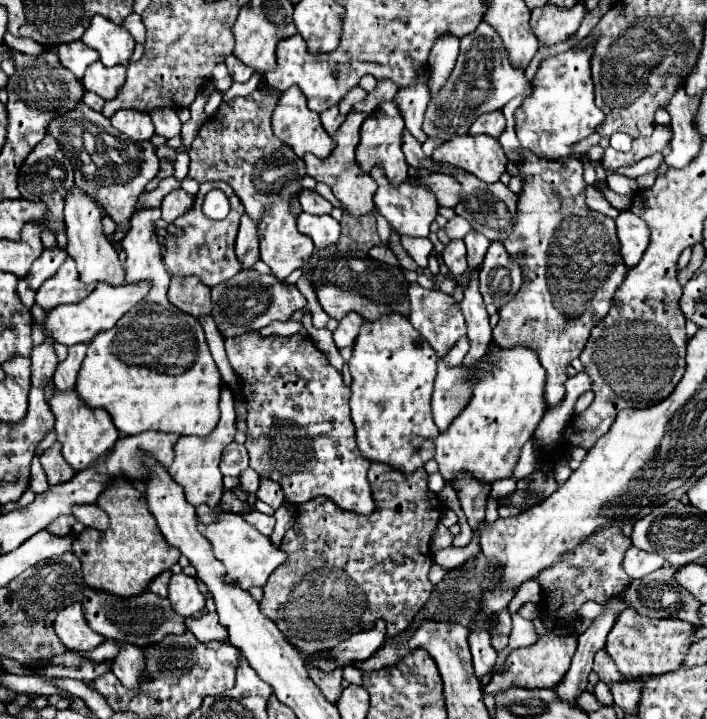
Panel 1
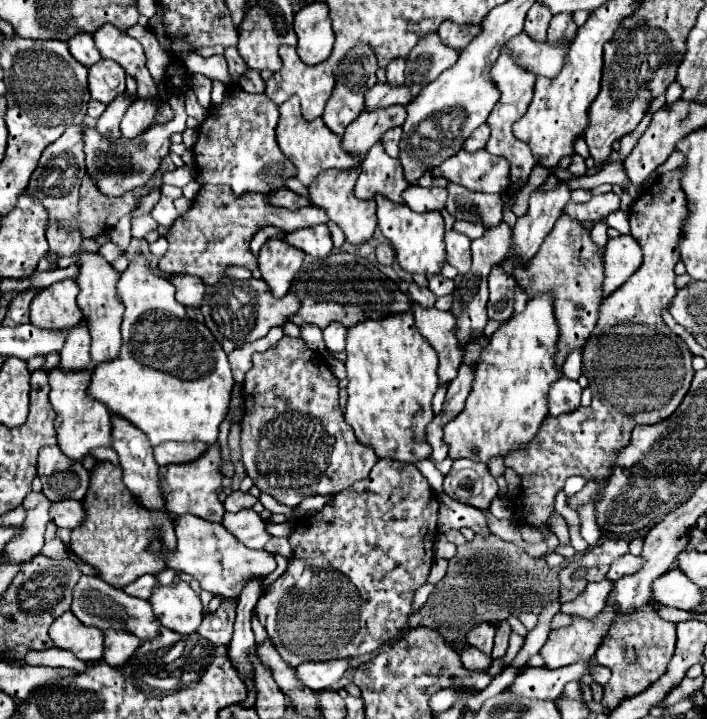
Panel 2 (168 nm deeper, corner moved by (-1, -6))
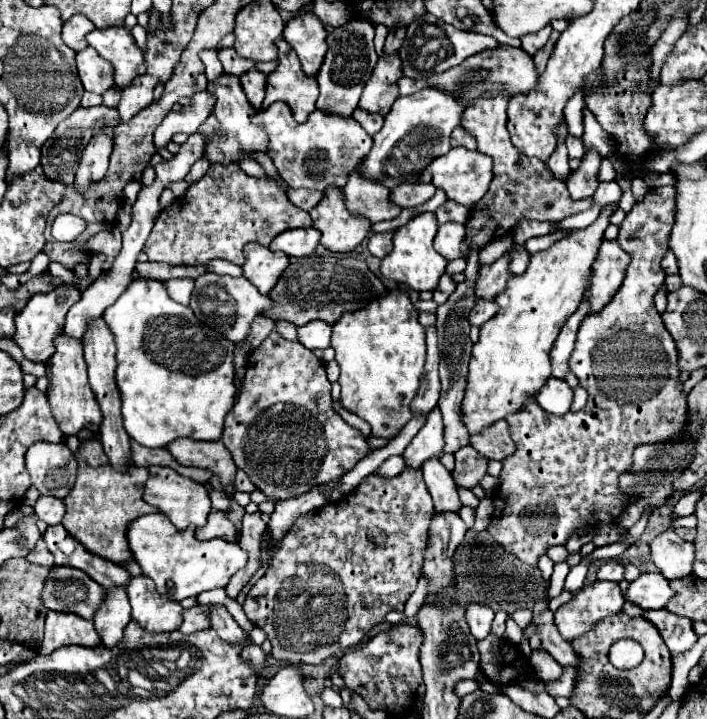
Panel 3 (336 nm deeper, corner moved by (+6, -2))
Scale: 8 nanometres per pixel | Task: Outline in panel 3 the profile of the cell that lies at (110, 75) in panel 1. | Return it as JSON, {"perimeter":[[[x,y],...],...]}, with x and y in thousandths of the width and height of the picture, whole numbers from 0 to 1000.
{"perimeter":[[[123,65],[120,71],[109,74],[109,99],[120,127],[146,132],[154,121],[160,121],[160,90],[149,85],[132,65]]]}

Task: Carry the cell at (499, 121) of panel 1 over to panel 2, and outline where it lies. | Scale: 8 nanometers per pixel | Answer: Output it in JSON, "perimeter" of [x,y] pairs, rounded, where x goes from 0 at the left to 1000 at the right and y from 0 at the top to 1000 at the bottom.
{"perimeter":[[[685,171],[685,177],[676,177],[676,179],[656,196],[656,207],[659,207],[659,210],[685,207],[687,199],[690,199],[690,191],[693,191],[693,177]]]}

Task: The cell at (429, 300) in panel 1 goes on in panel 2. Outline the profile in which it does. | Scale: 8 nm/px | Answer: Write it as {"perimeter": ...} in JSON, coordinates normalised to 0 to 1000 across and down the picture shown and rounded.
{"perimeter":[[[583,424],[588,455],[605,471],[605,477],[620,491],[620,533],[634,535],[653,505],[653,488],[645,474],[645,444],[634,433],[620,433],[614,427],[597,430],[594,424]]]}

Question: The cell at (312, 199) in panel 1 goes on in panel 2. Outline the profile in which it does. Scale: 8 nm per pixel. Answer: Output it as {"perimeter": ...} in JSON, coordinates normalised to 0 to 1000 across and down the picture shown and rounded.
{"perimeter":[[[286,257],[272,288],[255,299],[238,324],[238,349],[223,363],[223,374],[235,382],[266,380],[289,388],[291,396],[303,396],[317,385],[320,371],[339,369],[354,377],[365,371],[362,357],[354,349],[354,335],[371,316],[393,316],[402,324],[464,310],[464,299],[450,288],[430,288],[407,293],[402,288],[388,288],[376,271],[328,271],[322,257]]]}

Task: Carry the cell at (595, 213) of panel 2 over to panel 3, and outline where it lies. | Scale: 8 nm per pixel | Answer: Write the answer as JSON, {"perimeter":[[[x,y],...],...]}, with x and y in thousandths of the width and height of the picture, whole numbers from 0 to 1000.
{"perimeter":[[[706,129],[706,132],[686,132],[669,140],[666,149],[658,152],[655,160],[655,177],[672,188],[675,193],[675,210],[697,218],[697,252],[692,257],[692,266],[686,274],[669,288],[663,296],[663,305],[658,310],[661,327],[658,338],[652,344],[655,357],[663,344],[686,344],[692,335],[720,324],[726,313],[737,305],[760,305],[760,307],[796,307],[799,302],[808,302],[819,293],[830,293],[839,288],[839,277],[819,277],[810,280],[799,252],[788,252],[777,243],[777,235],[768,224],[757,221],[748,224],[745,216],[740,216],[720,193],[717,185],[717,146],[723,132]]]}

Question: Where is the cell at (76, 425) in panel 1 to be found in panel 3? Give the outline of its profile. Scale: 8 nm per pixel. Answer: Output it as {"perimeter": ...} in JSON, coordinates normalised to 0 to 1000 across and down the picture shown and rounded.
{"perimeter":[[[89,463],[81,469],[78,477],[81,488],[66,502],[66,558],[72,563],[75,580],[92,608],[109,605],[123,591],[140,591],[143,588],[143,572],[137,566],[137,558],[129,547],[129,538],[123,533],[123,508],[117,499],[117,480],[112,471],[98,471]]]}

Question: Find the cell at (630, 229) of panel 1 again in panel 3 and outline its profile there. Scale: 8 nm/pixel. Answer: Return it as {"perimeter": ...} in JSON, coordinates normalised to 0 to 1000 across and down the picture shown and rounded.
{"perimeter":[[[853,332],[844,360],[839,366],[839,391],[836,391],[836,433],[844,435],[850,427],[867,416],[873,402],[884,388],[884,377],[890,371],[890,355],[878,346],[873,335]]]}

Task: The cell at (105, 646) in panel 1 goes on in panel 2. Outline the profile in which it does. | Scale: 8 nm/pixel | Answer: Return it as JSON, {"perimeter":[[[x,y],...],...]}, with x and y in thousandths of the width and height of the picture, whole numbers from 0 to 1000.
{"perimeter":[[[82,900],[65,903],[65,905],[42,905],[25,919],[17,919],[23,925],[62,925],[62,928],[91,928],[116,936],[122,930],[122,922],[107,917],[99,905],[88,905]]]}

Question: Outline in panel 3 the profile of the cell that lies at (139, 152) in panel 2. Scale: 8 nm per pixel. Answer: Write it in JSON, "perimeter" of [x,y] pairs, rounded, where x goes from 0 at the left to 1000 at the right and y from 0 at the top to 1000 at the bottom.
{"perimeter":[[[279,129],[270,135],[273,146],[262,149],[259,154],[239,154],[239,160],[231,166],[231,171],[219,179],[219,204],[231,207],[250,185],[273,188],[279,177],[290,168],[290,160],[296,160],[296,149],[301,149],[301,132],[296,129]]]}

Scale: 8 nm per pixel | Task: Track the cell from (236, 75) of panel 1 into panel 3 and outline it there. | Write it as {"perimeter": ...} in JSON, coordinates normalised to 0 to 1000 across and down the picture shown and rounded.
{"perimeter":[[[355,96],[349,102],[344,102],[341,107],[341,118],[347,124],[347,132],[349,138],[364,146],[364,152],[369,152],[369,140],[372,140],[372,132],[375,132],[375,115],[378,115],[378,107],[364,99],[364,96]]]}

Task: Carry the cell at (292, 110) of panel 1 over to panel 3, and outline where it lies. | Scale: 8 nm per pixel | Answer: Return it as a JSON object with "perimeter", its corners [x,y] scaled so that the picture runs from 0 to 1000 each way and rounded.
{"perimeter":[[[389,140],[378,152],[364,157],[361,171],[375,174],[380,188],[380,218],[386,221],[397,249],[420,263],[448,263],[457,266],[465,257],[485,260],[491,255],[494,241],[513,224],[513,218],[525,210],[525,191],[513,182],[513,177],[499,166],[477,166],[468,160],[457,160],[454,154],[443,154],[431,171],[420,171],[406,143]]]}

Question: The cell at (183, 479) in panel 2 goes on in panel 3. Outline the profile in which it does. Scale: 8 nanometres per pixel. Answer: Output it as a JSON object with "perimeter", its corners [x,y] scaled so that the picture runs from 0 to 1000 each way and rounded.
{"perimeter":[[[211,650],[211,666],[205,672],[202,691],[208,694],[211,702],[225,705],[228,713],[233,713],[245,725],[245,730],[250,730],[250,736],[262,736],[267,730],[287,733],[298,711],[298,694],[296,694],[293,680],[284,672],[267,663],[259,663],[242,650]]]}

